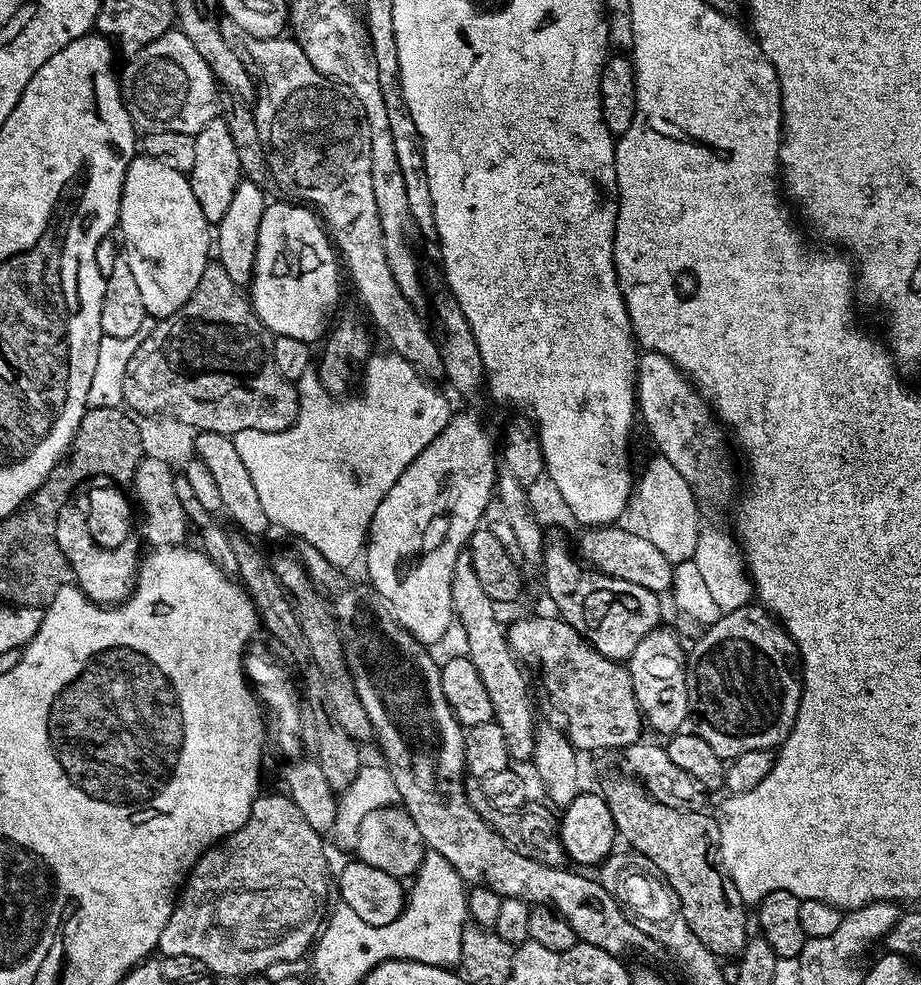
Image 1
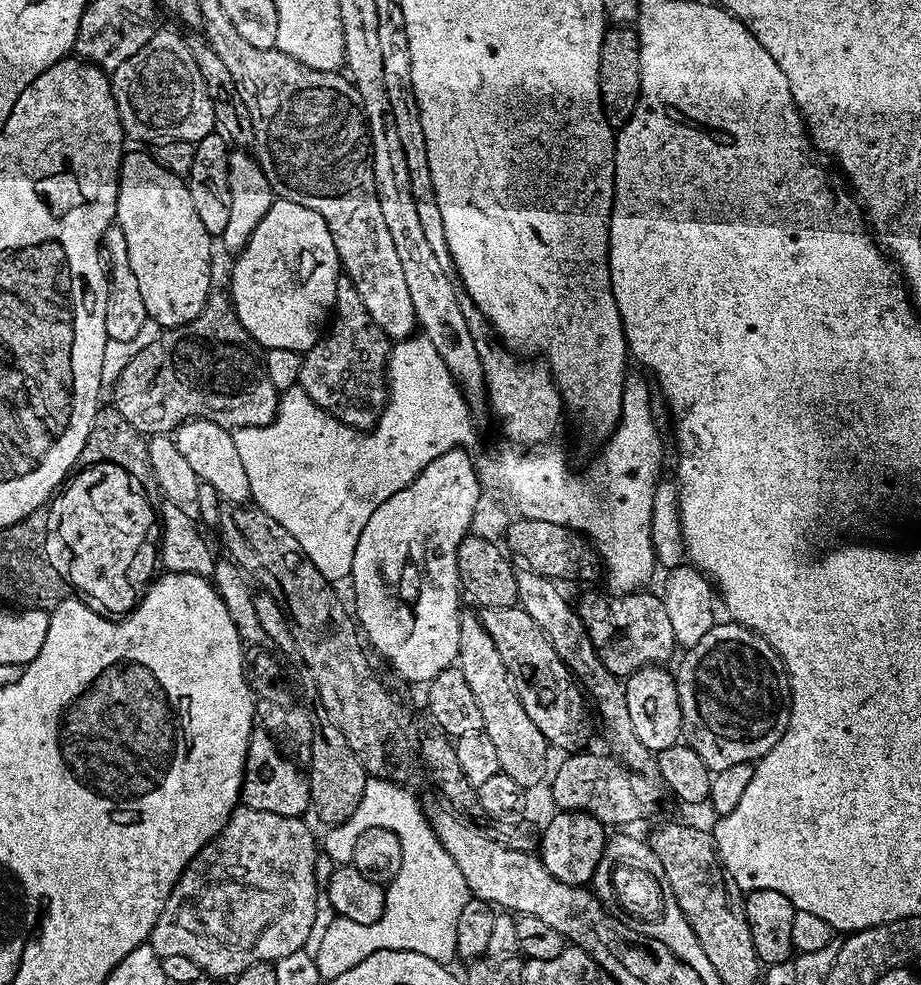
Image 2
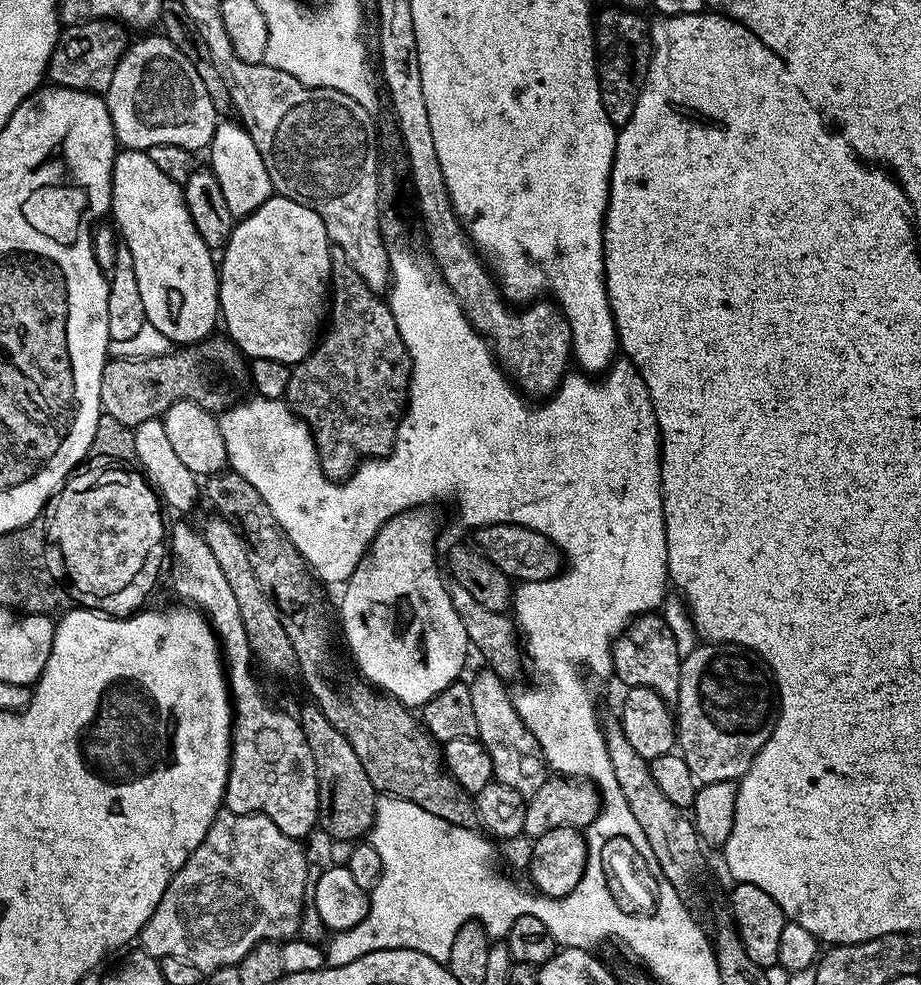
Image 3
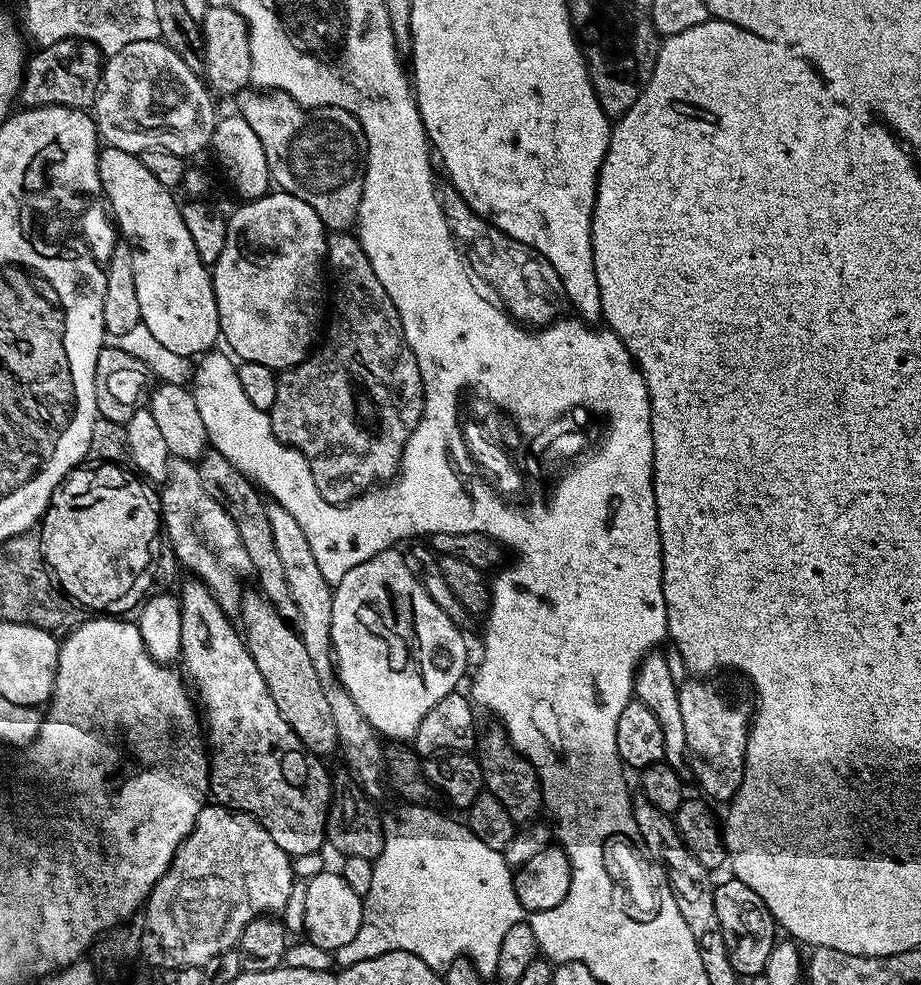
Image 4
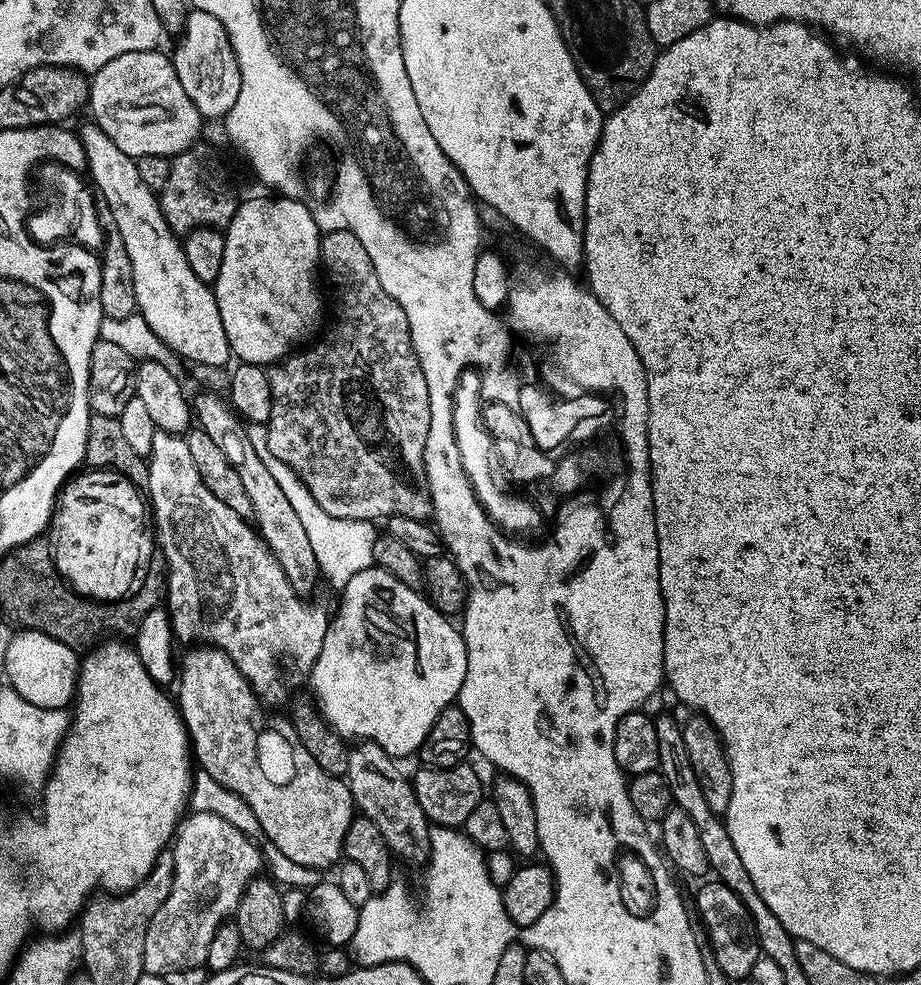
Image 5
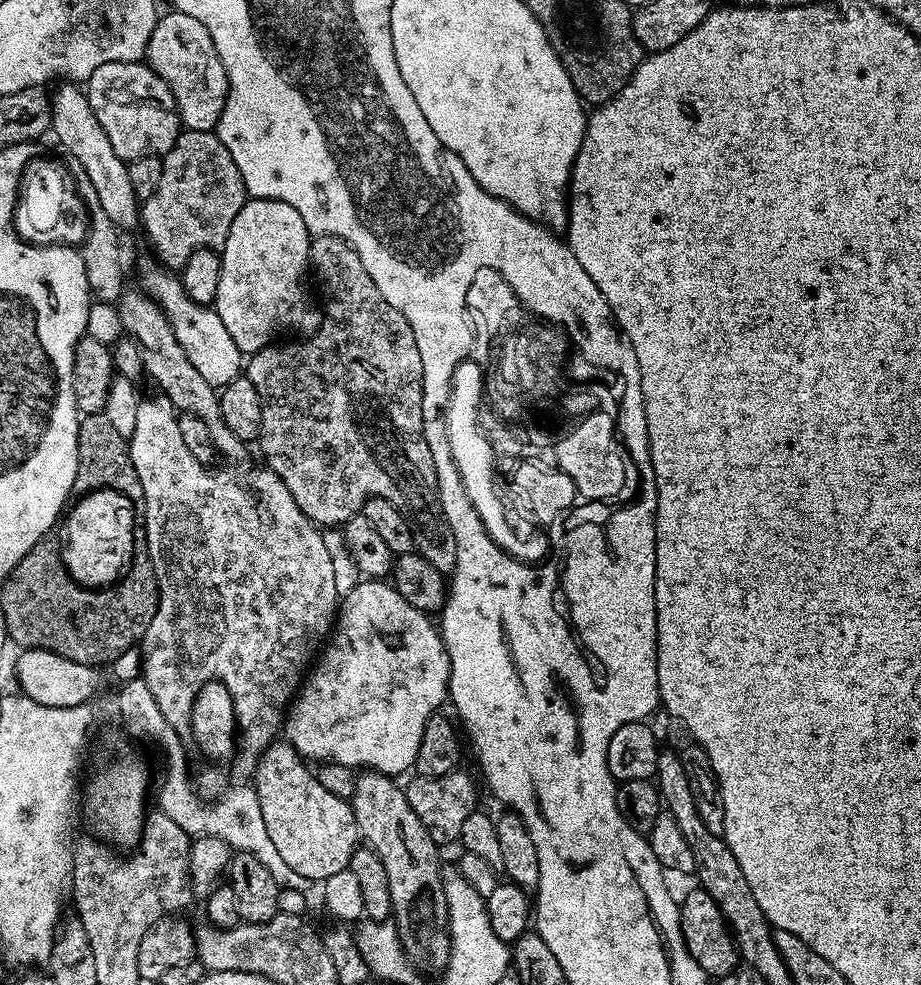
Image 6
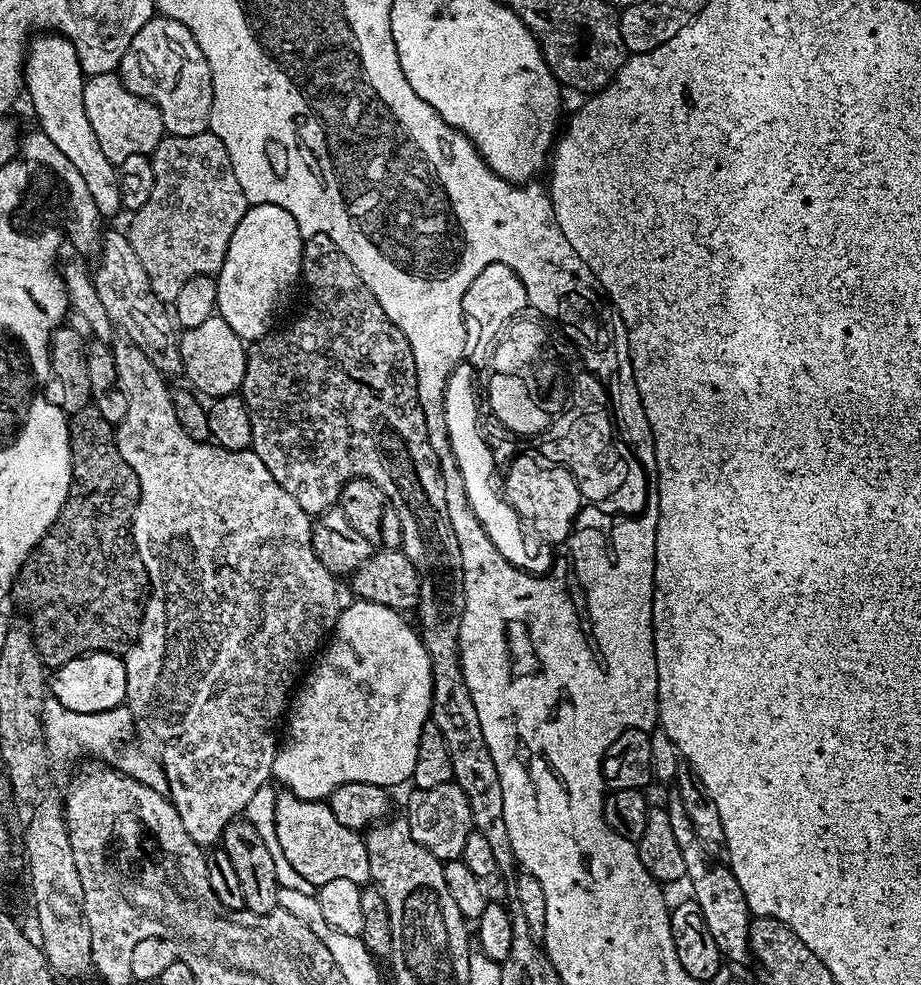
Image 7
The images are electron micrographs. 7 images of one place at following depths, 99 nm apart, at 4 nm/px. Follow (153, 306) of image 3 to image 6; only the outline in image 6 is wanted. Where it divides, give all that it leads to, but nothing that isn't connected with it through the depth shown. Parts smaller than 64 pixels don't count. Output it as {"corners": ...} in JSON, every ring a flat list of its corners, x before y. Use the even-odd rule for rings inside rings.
{"corners":[[64,82,61,85,61,88,56,93,53,91,50,96,52,101,51,135,56,135,57,142,69,152,69,157,72,160,82,162,82,166,90,178,90,183,92,183,94,191,98,194,98,199,102,202,103,208,106,209,108,217,116,223,116,227,121,230,127,230,127,228,134,226,137,227,140,224,140,209,142,204,141,201,136,199,134,189,130,186,130,174,128,173,126,161,118,158,118,154,114,154,114,146,110,146,110,138,106,138,106,130,102,130,102,126,90,106,87,91,72,82],[149,258,141,262,140,280,144,283,140,283,143,291,165,312,179,345,182,346,182,350,186,350,191,365,206,378,206,382,219,390,241,375,242,354,238,346,234,346,234,338,230,338,226,326,222,326,222,318,218,318,215,307,199,304,190,299,179,275,155,259]]}

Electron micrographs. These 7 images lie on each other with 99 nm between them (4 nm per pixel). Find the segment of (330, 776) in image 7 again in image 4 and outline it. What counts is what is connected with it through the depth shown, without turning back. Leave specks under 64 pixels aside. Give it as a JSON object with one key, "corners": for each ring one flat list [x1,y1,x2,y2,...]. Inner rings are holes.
{"corners":[[390,547,385,552,374,554,374,558,362,562,362,566,354,566,354,570,350,570,350,574,346,574,346,578,342,578,342,582,334,585,332,651,336,657,336,671,340,673,342,686,346,686,350,698,354,698,354,703,358,705,358,710,362,710,366,722,370,722,370,726,375,728,381,737,389,736,390,739,396,740,392,742,408,742,415,737,422,718,426,718,426,714,430,714,431,708,438,702,442,702,442,698,446,698,446,694,455,692,461,687,460,679,463,678,464,671,468,668,468,644,464,641,462,634,464,632,447,617,424,589,421,577,415,571,412,573,413,565,410,563,409,557,407,555,404,557,402,553,396,551,395,547]]}

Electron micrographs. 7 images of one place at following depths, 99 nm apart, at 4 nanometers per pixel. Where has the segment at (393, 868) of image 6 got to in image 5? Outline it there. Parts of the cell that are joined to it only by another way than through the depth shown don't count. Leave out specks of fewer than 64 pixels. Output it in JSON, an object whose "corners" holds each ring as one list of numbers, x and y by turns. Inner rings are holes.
{"corners":[[361,740,353,743,348,750,346,783,352,795,352,803,358,809,359,815,370,818,370,822,374,822,374,826,378,826,378,830,382,830,382,838,393,857,397,861,405,860,408,864,424,866,427,865,430,854,430,821,424,817,422,806,418,806,418,798,412,789,411,779,407,775,403,776,396,764,399,763,393,757,388,756,386,750,382,750,382,746,378,746,373,740]]}

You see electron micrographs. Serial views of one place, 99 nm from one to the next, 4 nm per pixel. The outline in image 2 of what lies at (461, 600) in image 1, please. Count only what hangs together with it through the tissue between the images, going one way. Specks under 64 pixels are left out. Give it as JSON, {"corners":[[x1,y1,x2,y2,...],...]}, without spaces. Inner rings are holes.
{"corners":[[468,610,460,613,460,655,458,666,462,674,466,674,466,682,478,702,478,711,482,713,484,733,494,742,498,754,498,766,501,772,505,772,518,786,525,790,532,790,535,784,545,783,549,775,548,752,550,745,548,739,534,726,530,714,522,707,522,702,516,693,516,685,512,682,506,666,494,646,490,634,486,632,479,615,475,611]]}

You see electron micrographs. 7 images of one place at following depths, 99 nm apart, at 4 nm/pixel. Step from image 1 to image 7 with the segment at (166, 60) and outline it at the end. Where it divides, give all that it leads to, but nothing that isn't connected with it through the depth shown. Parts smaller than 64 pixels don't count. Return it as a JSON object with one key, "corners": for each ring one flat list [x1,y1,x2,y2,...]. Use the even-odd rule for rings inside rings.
{"corners":[[116,72,87,77,84,81,84,101,86,118,90,118,90,126,94,126,98,146,102,146,102,154,106,154,112,164,126,162,130,154,148,156,166,135,162,114,156,105,129,90]]}

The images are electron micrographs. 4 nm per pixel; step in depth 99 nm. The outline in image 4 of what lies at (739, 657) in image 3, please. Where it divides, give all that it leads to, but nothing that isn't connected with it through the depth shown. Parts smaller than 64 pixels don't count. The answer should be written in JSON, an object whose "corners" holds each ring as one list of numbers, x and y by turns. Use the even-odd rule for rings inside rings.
{"corners":[[688,678,679,685,680,705,682,706,682,722,686,729,686,750,688,751,688,767,690,776,696,779,696,784,705,792,703,795,709,801,724,800,731,802,736,791,742,786,744,777,744,759,748,745,748,729,750,727,750,708,748,708,732,692,721,692,716,678]]}

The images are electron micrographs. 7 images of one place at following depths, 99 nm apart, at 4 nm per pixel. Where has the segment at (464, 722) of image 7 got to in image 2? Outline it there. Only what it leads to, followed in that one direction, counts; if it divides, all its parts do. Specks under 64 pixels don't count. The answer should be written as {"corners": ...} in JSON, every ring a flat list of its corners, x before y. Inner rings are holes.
{"corners":[[341,274,336,283,336,307,330,327,318,343,303,353,299,387,306,390,312,401,334,419,350,424,353,428,371,430,388,401,388,335,370,318,354,282],[332,328,332,329,331,329]]}

